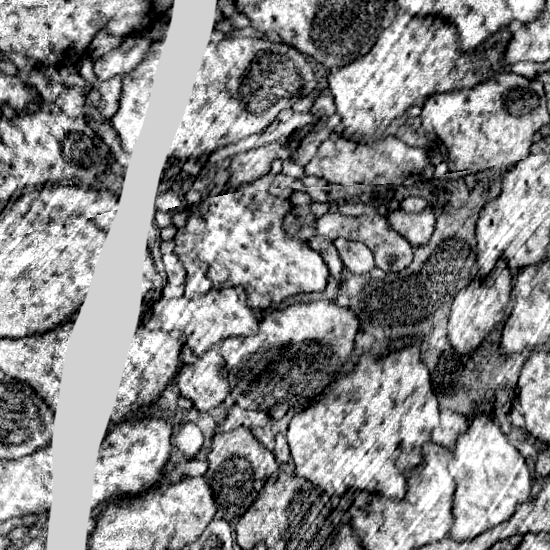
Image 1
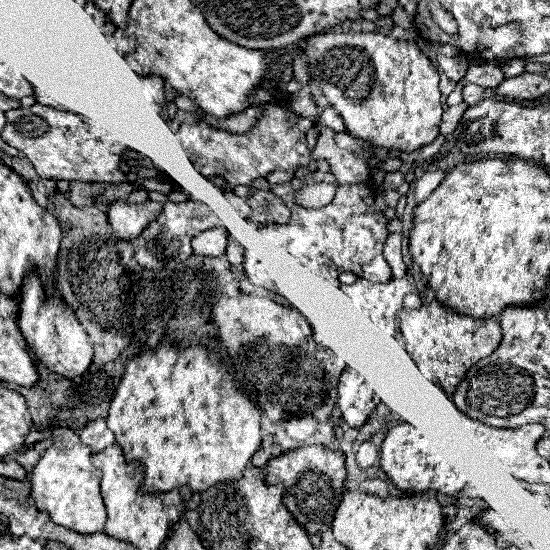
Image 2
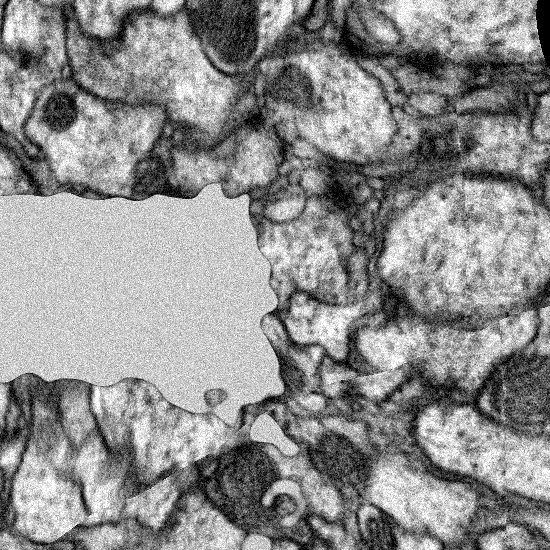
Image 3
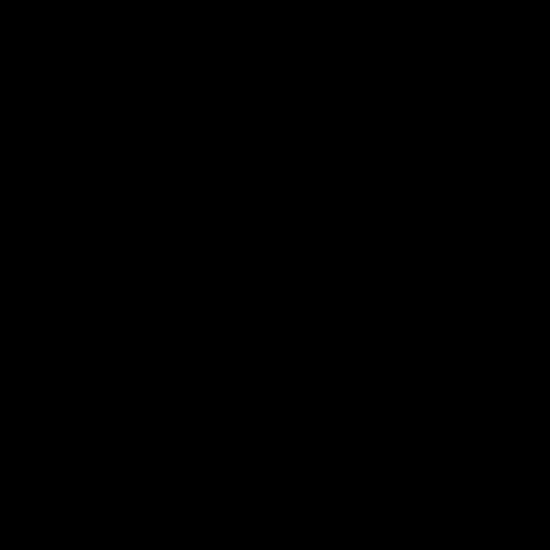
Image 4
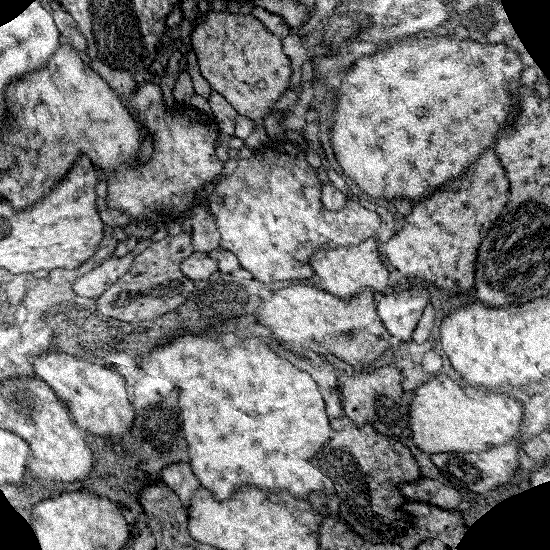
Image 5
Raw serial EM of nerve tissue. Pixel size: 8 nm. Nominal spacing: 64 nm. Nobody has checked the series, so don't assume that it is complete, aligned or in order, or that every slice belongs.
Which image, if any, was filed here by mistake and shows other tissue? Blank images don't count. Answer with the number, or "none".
none

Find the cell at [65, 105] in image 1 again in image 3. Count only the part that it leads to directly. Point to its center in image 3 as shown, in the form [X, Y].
[430, 105]

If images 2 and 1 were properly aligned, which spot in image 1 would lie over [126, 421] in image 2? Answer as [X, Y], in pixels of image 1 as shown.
[419, 413]

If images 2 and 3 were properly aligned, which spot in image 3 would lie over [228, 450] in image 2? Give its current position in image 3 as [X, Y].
[215, 434]

